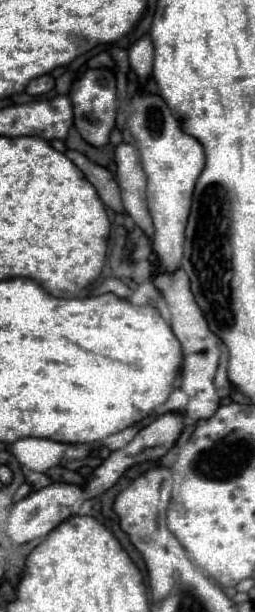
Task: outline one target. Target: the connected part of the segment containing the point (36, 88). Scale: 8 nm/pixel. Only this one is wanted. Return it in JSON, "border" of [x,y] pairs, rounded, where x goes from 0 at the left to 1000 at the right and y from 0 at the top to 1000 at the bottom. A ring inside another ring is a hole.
{"border":[[[153,124],[153,127],[137,127],[137,131],[122,131],[122,137],[106,141],[106,154],[122,154],[122,157],[153,157],[153,154],[176,154],[176,150],[192,150],[192,147],[208,147],[216,144],[216,127],[208,124]]]}

